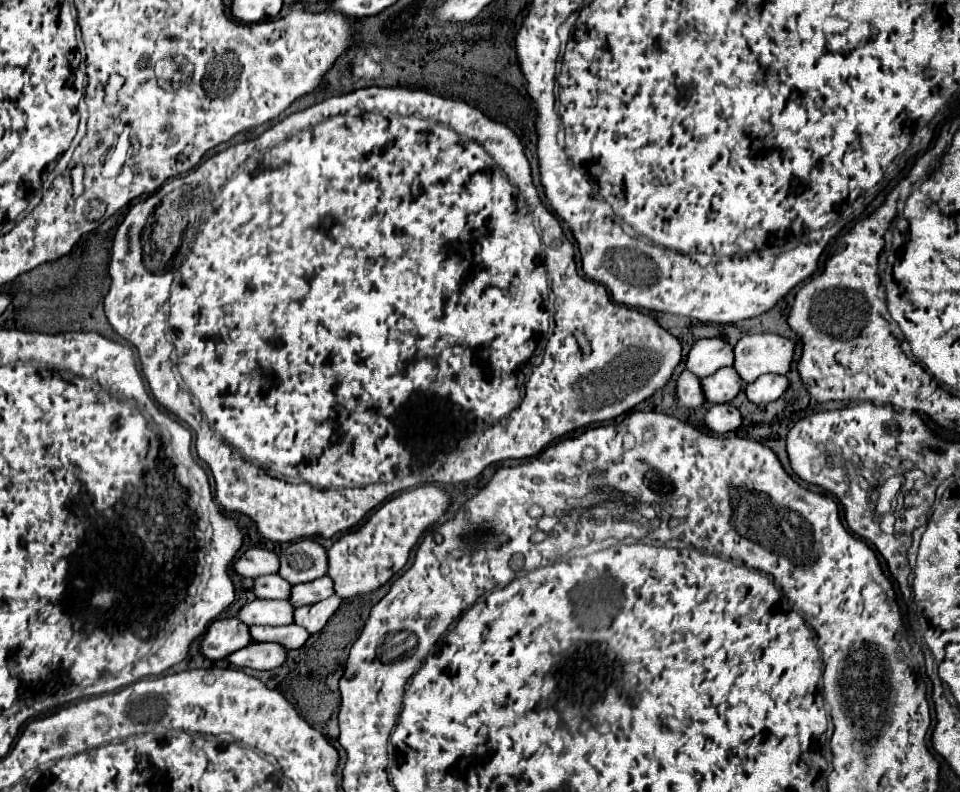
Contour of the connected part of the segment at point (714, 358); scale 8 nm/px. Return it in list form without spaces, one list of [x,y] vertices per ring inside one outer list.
[[[720,338],[694,342],[686,358],[686,368],[694,372],[698,378],[706,378],[716,370],[732,364],[734,364],[734,348]]]

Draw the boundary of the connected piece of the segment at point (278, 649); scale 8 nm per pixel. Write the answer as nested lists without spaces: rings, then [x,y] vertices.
[[[254,642],[226,658],[230,664],[238,668],[254,668],[254,670],[274,670],[286,662],[286,648],[274,642]]]

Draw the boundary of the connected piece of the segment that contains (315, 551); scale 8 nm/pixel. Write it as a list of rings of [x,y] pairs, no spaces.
[[[298,540],[280,556],[280,576],[290,584],[304,584],[328,572],[328,554],[314,540]]]

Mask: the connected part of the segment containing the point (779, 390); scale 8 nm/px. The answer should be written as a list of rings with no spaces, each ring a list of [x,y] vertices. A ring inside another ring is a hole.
[[[764,374],[756,382],[746,384],[744,392],[746,392],[748,400],[754,402],[754,404],[768,404],[768,402],[778,400],[786,392],[786,388],[788,388],[786,376]]]

